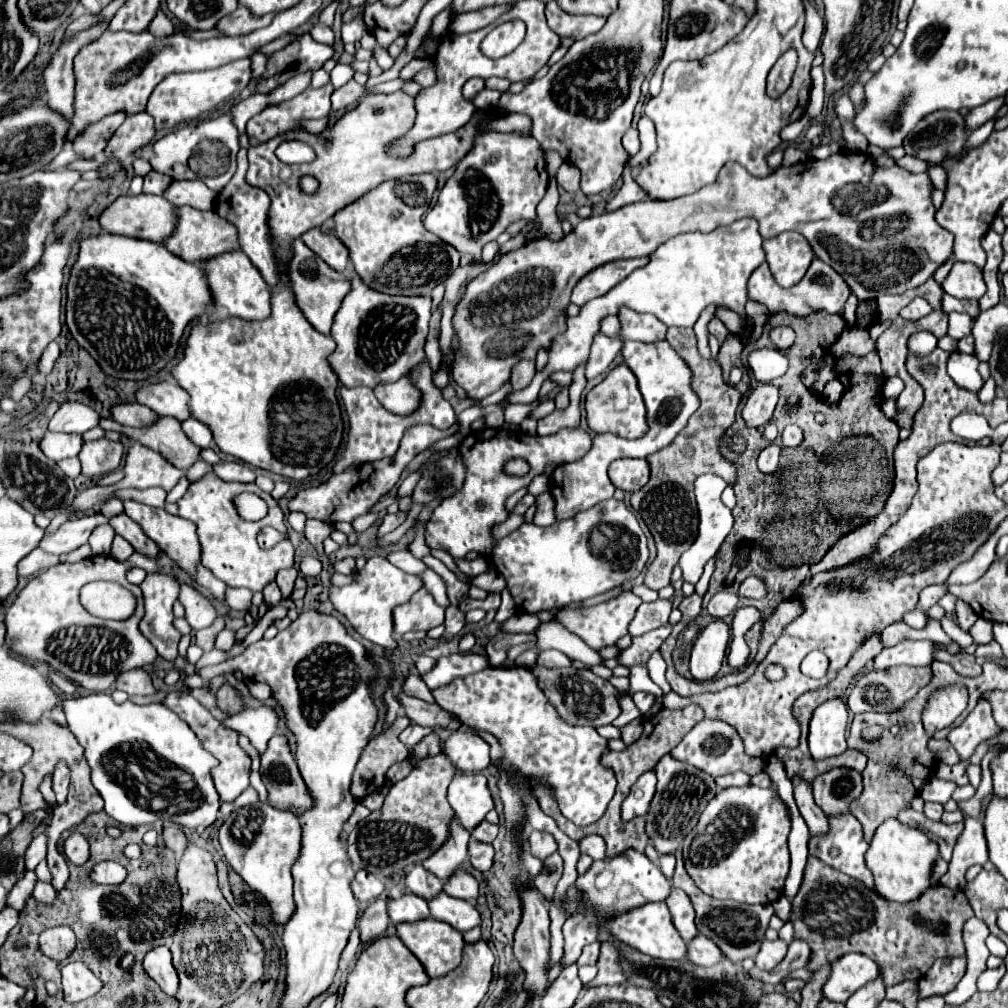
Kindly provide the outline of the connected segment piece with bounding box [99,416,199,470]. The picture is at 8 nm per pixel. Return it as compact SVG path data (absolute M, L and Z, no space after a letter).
M159 416L155 424L145 428L127 428L111 418L101 418L99 426L103 430L115 430L133 442L153 448L181 470L187 470L199 456L199 448L191 444L191 440L187 440L183 430L179 428L179 420L175 420L173 416Z

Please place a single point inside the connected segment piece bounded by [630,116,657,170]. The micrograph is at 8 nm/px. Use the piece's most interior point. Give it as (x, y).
(647, 133)

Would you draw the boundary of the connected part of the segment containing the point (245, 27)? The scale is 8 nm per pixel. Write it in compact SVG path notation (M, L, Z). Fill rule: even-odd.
M239 6L235 12L231 12L231 16L225 16L223 20L219 20L217 28L223 30L225 34L229 34L229 36L241 36L241 34L251 34L259 28L269 26L273 18L275 18L275 14L255 16L249 8Z

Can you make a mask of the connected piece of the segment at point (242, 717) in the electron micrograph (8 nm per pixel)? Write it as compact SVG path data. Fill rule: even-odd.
M269 706L247 708L225 720L227 727L239 730L257 748L259 754L265 752L269 738L277 732L277 714Z

